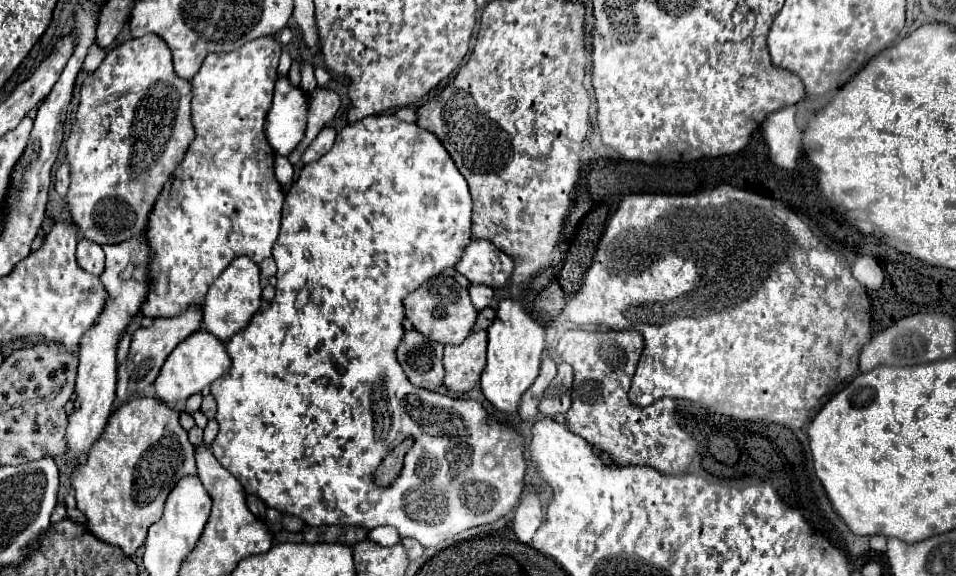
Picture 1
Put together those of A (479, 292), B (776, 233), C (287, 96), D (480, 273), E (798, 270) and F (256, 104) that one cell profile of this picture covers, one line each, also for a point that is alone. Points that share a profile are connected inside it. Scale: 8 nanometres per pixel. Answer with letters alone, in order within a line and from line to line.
A
B E
C
D
F

